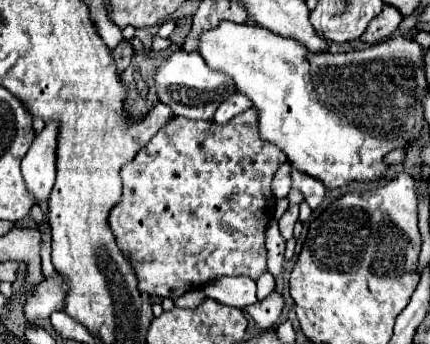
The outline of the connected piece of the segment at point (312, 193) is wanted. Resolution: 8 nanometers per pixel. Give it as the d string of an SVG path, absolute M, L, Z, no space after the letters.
M293 169L293 187L297 187L305 195L305 201L309 203L311 209L317 209L325 199L323 183L305 175L305 173L299 173L295 169Z

